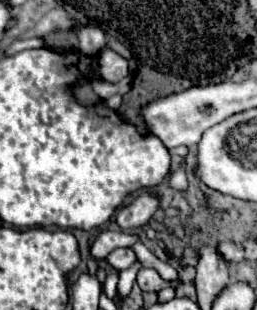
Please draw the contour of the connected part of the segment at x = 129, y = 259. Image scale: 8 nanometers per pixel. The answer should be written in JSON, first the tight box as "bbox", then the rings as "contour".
{"bbox":[105,248,137,270],"contour":[[[115,248],[105,256],[105,262],[111,264],[115,270],[125,270],[125,268],[131,268],[137,262],[137,258],[135,258],[135,252],[129,248]]]}

